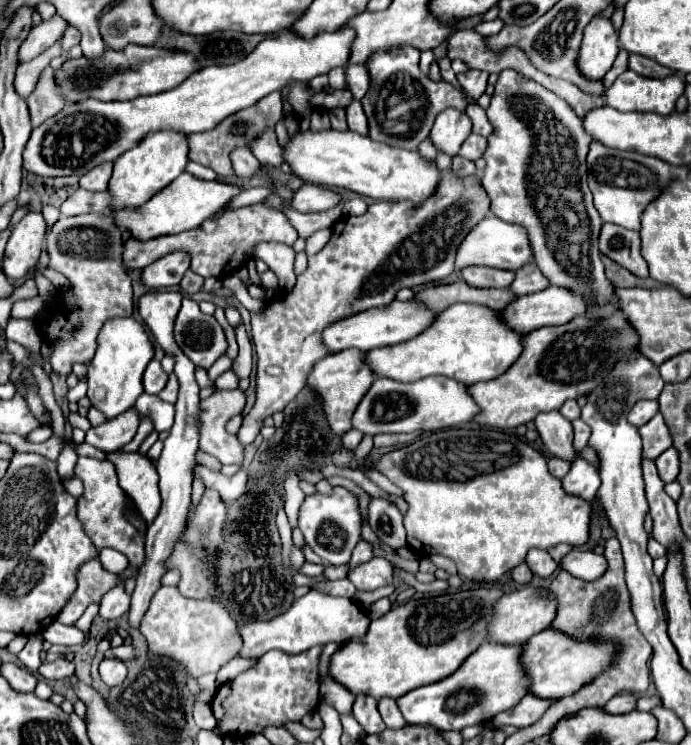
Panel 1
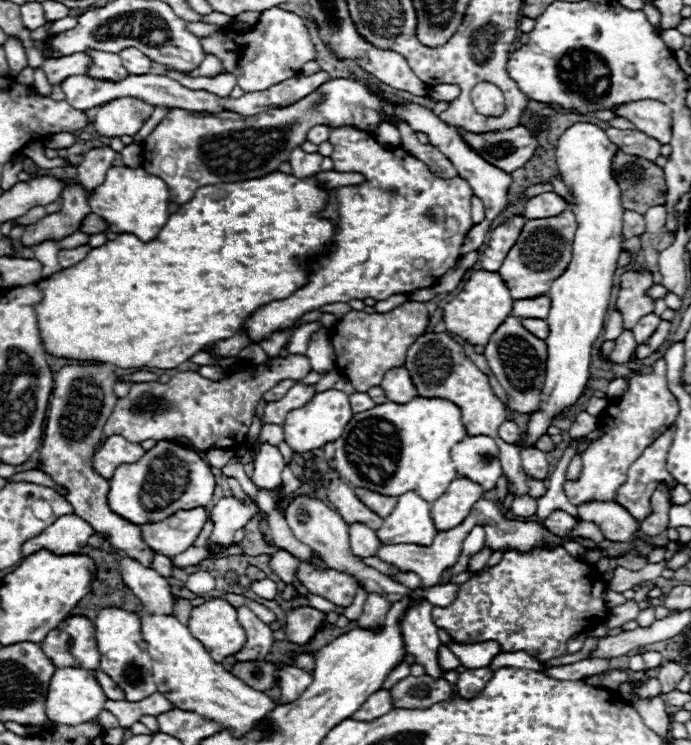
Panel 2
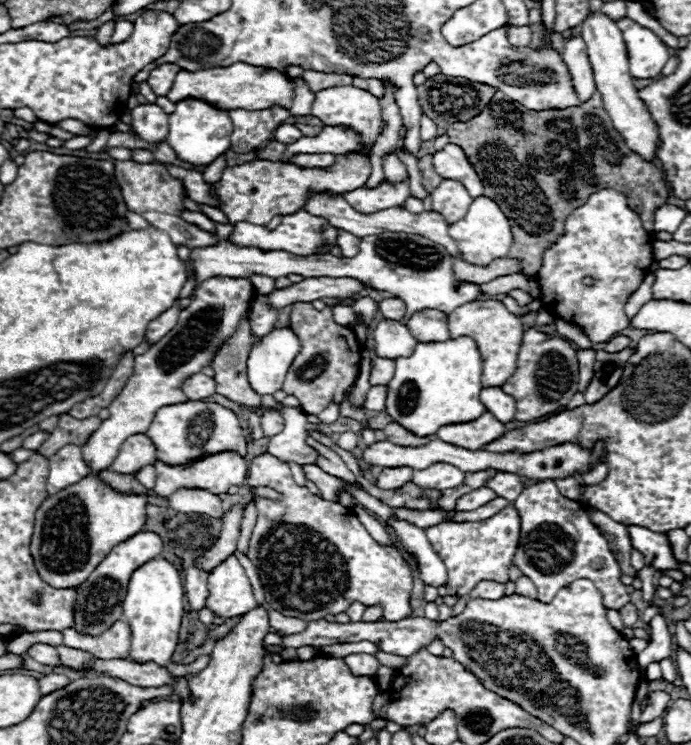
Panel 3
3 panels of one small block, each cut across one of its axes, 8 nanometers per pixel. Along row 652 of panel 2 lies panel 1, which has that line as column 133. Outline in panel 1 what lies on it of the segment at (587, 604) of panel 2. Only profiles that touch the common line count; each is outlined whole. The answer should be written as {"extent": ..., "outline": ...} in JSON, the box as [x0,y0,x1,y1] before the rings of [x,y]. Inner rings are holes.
{"extent":[74,456,144,568],"outline":[[[80,456],[74,466],[74,474],[84,482],[84,496],[78,500],[78,518],[82,520],[92,542],[98,548],[104,548],[104,546],[116,548],[128,558],[128,562],[134,568],[138,568],[144,562],[144,536],[124,518],[126,494],[118,486],[118,478],[112,462]]]}

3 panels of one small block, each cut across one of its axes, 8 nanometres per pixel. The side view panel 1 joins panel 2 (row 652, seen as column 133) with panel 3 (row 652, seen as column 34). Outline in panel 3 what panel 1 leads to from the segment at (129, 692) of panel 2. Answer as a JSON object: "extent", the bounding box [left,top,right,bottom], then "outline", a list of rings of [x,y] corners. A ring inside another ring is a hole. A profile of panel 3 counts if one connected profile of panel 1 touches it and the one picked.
{"extent":[122,558,184,666],"outline":[[[154,558],[134,570],[128,592],[124,600],[122,620],[130,624],[132,630],[132,644],[128,656],[138,662],[156,662],[158,666],[168,666],[176,644],[178,644],[178,630],[180,620],[184,614],[184,588],[180,572],[166,560]]]}

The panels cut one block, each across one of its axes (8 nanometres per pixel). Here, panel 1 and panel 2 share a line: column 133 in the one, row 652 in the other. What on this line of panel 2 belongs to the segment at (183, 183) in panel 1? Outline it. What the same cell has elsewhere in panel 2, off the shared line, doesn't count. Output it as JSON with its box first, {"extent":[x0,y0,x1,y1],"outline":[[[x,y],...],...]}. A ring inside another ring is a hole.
{"extent":[188,598,246,662],"outline":[[[210,598],[194,606],[188,628],[216,662],[236,654],[246,642],[246,634],[236,618],[236,608],[222,598]]]}

